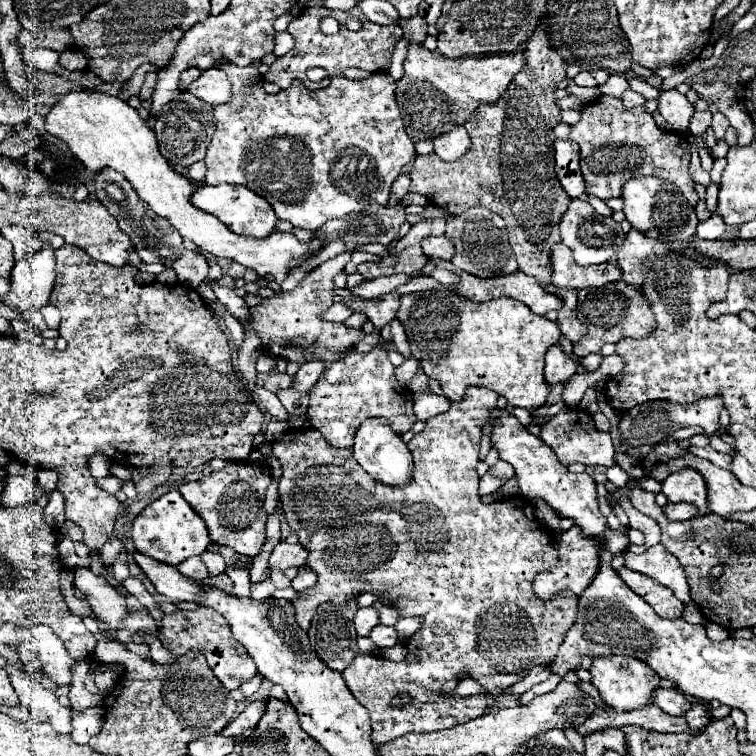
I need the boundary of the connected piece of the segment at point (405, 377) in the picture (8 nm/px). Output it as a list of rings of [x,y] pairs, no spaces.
[[[405,358],[405,362],[395,368],[395,378],[399,380],[399,384],[407,384],[415,376],[417,368],[419,368],[419,362],[415,358]]]

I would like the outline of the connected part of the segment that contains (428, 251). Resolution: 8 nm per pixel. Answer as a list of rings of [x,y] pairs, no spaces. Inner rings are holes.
[[[429,236],[429,238],[423,238],[421,246],[423,246],[425,256],[429,256],[429,258],[451,260],[451,256],[455,254],[455,246],[445,236]]]

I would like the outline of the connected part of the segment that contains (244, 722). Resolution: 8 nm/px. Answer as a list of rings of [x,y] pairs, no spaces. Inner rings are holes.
[[[251,702],[245,712],[241,712],[239,716],[235,716],[235,718],[221,730],[221,734],[223,734],[223,736],[231,736],[231,738],[241,736],[243,732],[247,732],[247,730],[251,730],[251,728],[257,726],[257,722],[261,720],[263,712],[265,712],[265,702]]]

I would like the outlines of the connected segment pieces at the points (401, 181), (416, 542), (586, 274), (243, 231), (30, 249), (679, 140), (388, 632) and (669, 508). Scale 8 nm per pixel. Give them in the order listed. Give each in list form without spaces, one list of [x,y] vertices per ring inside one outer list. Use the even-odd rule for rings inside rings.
[[[403,172],[403,174],[395,180],[395,184],[393,184],[393,188],[391,188],[391,196],[389,196],[389,200],[387,200],[387,206],[399,204],[401,198],[409,192],[409,186],[411,186],[411,178],[409,178],[409,174]]]
[[[467,388],[467,394],[463,396],[463,400],[459,402],[451,402],[451,408],[439,416],[433,416],[431,420],[427,420],[425,424],[425,430],[417,436],[411,438],[411,442],[407,444],[409,448],[413,448],[413,464],[415,464],[415,470],[413,470],[413,478],[411,478],[411,484],[403,486],[403,488],[387,488],[383,484],[379,484],[379,480],[367,476],[367,472],[363,472],[363,468],[359,468],[359,464],[355,462],[353,458],[353,452],[351,450],[337,450],[333,446],[327,444],[327,440],[323,440],[323,436],[319,434],[319,430],[315,428],[291,428],[287,430],[279,440],[273,442],[273,454],[277,456],[277,460],[281,462],[281,468],[283,468],[283,474],[279,478],[279,502],[281,502],[281,510],[285,514],[285,520],[287,524],[291,526],[291,530],[297,532],[299,536],[299,542],[309,550],[309,558],[307,562],[311,564],[311,568],[317,572],[319,580],[315,586],[303,590],[299,594],[297,600],[293,600],[293,606],[295,606],[295,612],[297,612],[297,624],[303,628],[303,630],[309,630],[309,622],[317,610],[319,604],[325,604],[325,602],[333,602],[333,604],[345,604],[351,600],[351,596],[355,594],[363,594],[363,592],[371,592],[375,596],[381,596],[381,598],[387,598],[393,602],[393,608],[401,612],[401,616],[421,616],[425,622],[423,622],[423,628],[413,634],[407,642],[407,658],[403,662],[391,662],[391,660],[385,660],[385,658],[377,658],[375,655],[361,654],[357,656],[357,662],[351,662],[349,664],[349,670],[343,670],[343,678],[345,678],[345,684],[347,688],[351,690],[351,694],[359,700],[359,704],[363,704],[367,710],[369,710],[369,716],[371,716],[371,728],[373,728],[373,734],[371,734],[371,740],[373,744],[385,744],[385,742],[391,742],[395,740],[397,736],[403,736],[407,732],[437,732],[437,730],[443,730],[443,728],[453,728],[458,724],[463,724],[475,718],[475,716],[481,716],[485,714],[493,704],[499,702],[499,696],[501,692],[509,690],[515,682],[519,682],[521,678],[525,678],[529,674],[529,670],[533,666],[547,666],[551,664],[551,660],[555,658],[555,652],[557,648],[563,644],[565,640],[565,634],[567,630],[573,626],[575,618],[577,618],[577,596],[571,594],[571,592],[563,592],[557,600],[553,600],[551,604],[539,600],[535,594],[533,594],[533,578],[537,572],[545,570],[545,568],[551,568],[555,562],[557,562],[557,550],[551,546],[551,536],[547,530],[543,530],[533,514],[533,502],[523,498],[521,502],[521,496],[515,496],[515,498],[507,498],[503,502],[481,502],[481,496],[478,492],[479,476],[475,472],[475,466],[479,462],[479,442],[481,442],[481,428],[483,428],[483,422],[489,414],[489,410],[495,406],[497,402],[497,394],[487,390],[487,388]],[[463,670],[469,670],[471,672],[471,678],[477,680],[479,684],[485,686],[485,692],[483,694],[477,694],[477,696],[469,696],[469,698],[455,698],[451,696],[451,692],[455,690],[455,686],[459,684],[457,680],[457,672],[463,672]],[[401,692],[409,692],[413,696],[413,702],[403,706],[403,708],[393,708],[391,706],[391,700],[393,696],[401,694]]]
[[[555,244],[551,252],[553,262],[553,284],[559,288],[599,288],[609,282],[619,282],[621,272],[613,264],[579,266],[575,264],[571,250],[565,244]]]
[[[205,184],[193,192],[191,204],[203,212],[217,216],[227,228],[231,228],[235,234],[241,234],[241,236],[263,238],[263,236],[269,236],[277,224],[277,216],[273,212],[271,204],[267,204],[267,200],[263,200],[261,196],[251,192],[247,186],[237,186],[237,184],[207,186]]]
[[[5,226],[1,234],[13,244],[13,258],[15,262],[23,260],[23,256],[33,256],[41,248],[41,240],[37,232],[31,232],[21,226]]]
[[[599,96],[581,110],[581,120],[571,126],[569,138],[581,148],[581,172],[587,182],[587,194],[595,194],[601,200],[617,198],[621,186],[637,176],[657,176],[673,180],[683,188],[683,196],[695,208],[699,196],[695,192],[695,182],[689,176],[691,148],[685,136],[675,132],[663,132],[653,116],[643,108],[623,108],[621,98]]]
[[[377,624],[369,638],[377,644],[377,648],[391,648],[397,644],[397,630],[391,628],[391,626],[383,626],[383,624]]]
[[[667,504],[663,510],[669,520],[689,520],[699,516],[699,510],[693,504]]]

